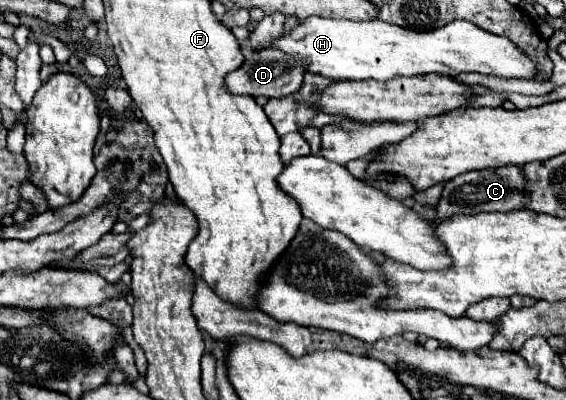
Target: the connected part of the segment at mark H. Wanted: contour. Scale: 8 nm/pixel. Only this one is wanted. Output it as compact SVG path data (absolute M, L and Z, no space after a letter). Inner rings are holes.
M311 16L307 22L297 24L291 34L283 34L275 40L273 46L305 60L309 64L309 72L331 80L391 80L397 76L419 76L431 72L447 76L479 72L517 80L537 78L535 62L509 38L489 34L465 20L455 20L429 32L415 32L381 20L353 22Z

